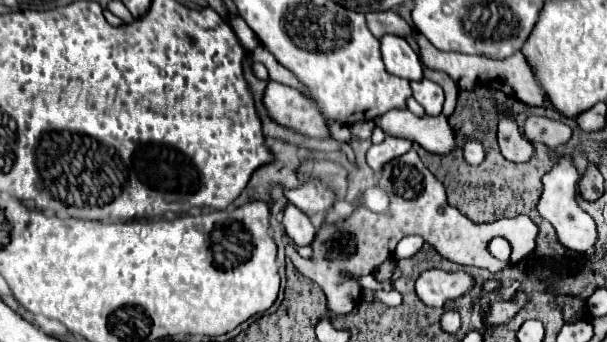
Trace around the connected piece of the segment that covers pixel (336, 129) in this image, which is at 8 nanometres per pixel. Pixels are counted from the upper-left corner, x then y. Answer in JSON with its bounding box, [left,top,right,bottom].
[328,122,350,142]

